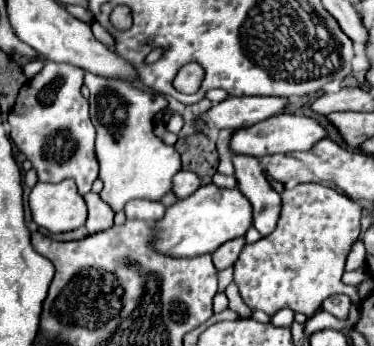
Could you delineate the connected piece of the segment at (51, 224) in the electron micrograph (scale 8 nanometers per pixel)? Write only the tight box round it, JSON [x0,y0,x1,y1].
[29,180,87,232]

